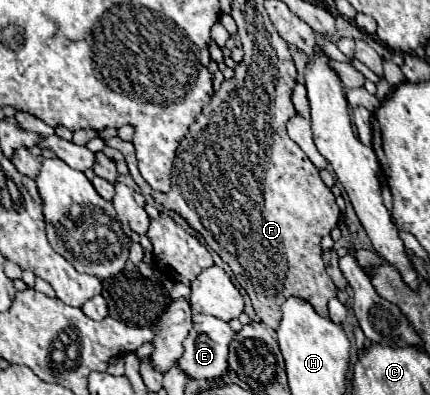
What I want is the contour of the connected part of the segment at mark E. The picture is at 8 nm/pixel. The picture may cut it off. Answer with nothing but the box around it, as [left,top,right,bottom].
[180,315,234,379]

